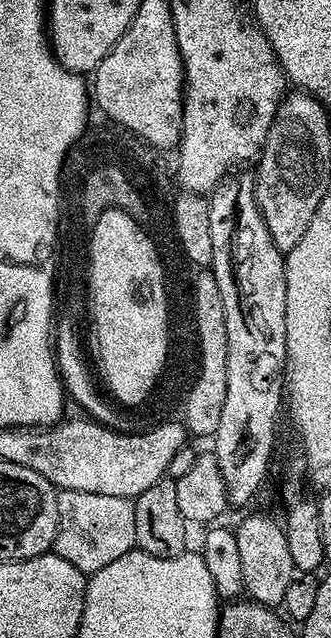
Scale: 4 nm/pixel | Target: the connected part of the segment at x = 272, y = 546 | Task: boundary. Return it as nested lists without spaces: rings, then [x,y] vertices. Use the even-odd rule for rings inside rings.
[[[251,515],[240,527],[236,526],[234,532],[237,554],[241,557],[241,574],[245,576],[244,592],[263,607],[278,608],[289,585],[297,578],[284,524],[267,515]]]

